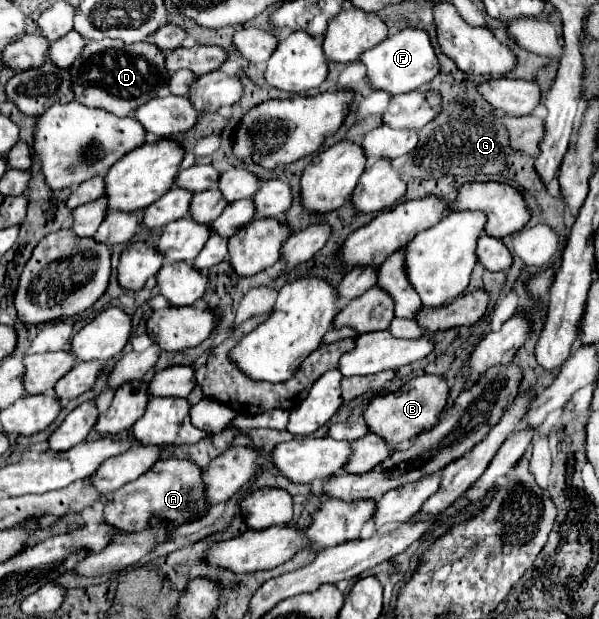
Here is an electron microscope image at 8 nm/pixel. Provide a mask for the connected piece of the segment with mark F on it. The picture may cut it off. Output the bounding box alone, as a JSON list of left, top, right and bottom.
[359,28,441,94]

